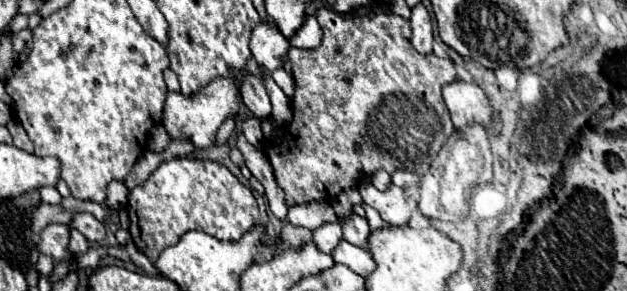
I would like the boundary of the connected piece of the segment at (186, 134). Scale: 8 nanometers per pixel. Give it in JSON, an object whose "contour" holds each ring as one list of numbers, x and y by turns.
{"contour":[[235,77,217,79,217,81,211,81,209,85,205,85,203,89,199,89,197,93,191,93,191,95,185,95,181,91,179,93,167,93,161,125,165,127,165,131,169,133,171,139,189,141,197,149,207,149,215,143,217,131,223,125,223,121,231,115,237,117,239,105,241,105,241,99,239,99]]}

